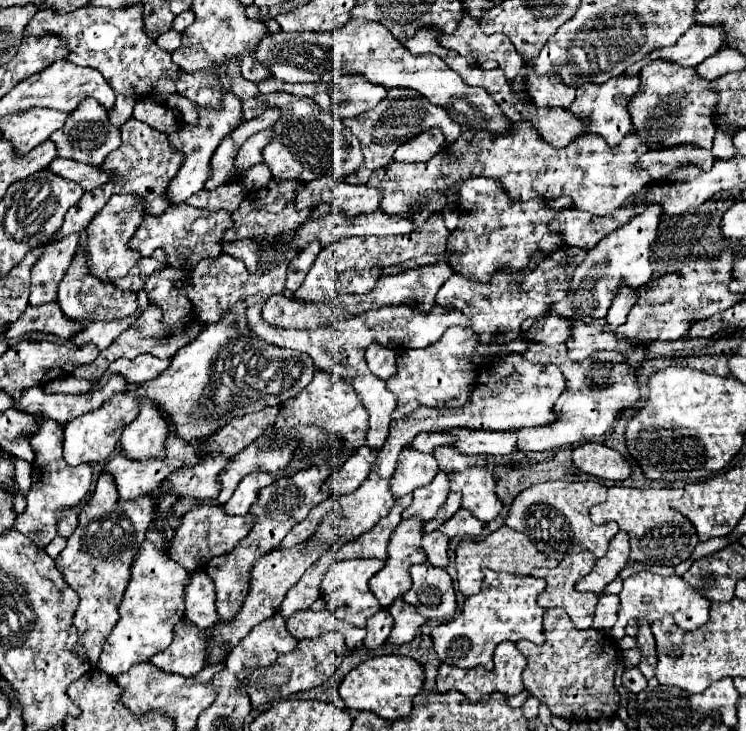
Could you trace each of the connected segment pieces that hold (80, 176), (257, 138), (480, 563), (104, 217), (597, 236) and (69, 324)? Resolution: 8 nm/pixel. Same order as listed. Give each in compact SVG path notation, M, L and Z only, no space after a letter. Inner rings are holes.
M55 158L55 162L51 162L49 170L51 170L53 174L59 174L59 176L65 178L65 180L77 182L85 192L95 190L97 186L109 182L111 176L113 176L113 174L109 174L109 172L101 172L101 170L95 168L95 166L87 166L87 164L73 162L73 160L65 160L65 158Z
M269 128L269 130L263 130L263 132L251 136L251 138L241 146L239 156L237 156L237 162L235 162L237 174L241 174L247 166L253 166L253 164L263 162L261 150L271 142L271 138L273 138L273 132L271 132L271 128Z
M501 526L497 532L489 534L483 540L463 540L455 550L455 564L459 574L459 590L463 596L479 594L481 590L481 570L491 568L495 572L511 572L511 574L531 574L533 568L555 568L559 562L545 556L535 548L535 544L517 530Z
M119 194L113 196L107 206L93 218L93 222L87 226L87 242L83 244L87 250L87 264L89 272L97 276L101 282L115 282L117 278L123 278L129 274L129 270L135 266L135 262L141 258L139 252L127 248L127 242L133 238L135 230L143 222L143 202L139 202L131 194Z
M571 208L559 212L559 218L551 222L551 230L555 230L555 234L563 234L563 242L567 246L579 246L583 250L589 250L607 234L627 224L631 218L631 210L627 208L619 208L613 214L595 218L591 218L591 214L587 212Z
M49 302L43 306L27 306L21 318L7 330L7 338L19 338L27 332L47 332L57 338L71 338L85 326L85 320L75 322L61 314L57 302Z

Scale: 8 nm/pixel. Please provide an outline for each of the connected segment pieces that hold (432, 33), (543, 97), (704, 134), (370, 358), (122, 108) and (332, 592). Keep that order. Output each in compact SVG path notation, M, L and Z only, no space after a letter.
M422 26L419 28L413 36L405 42L405 48L411 52L411 54L425 54L425 52L431 52L431 54L437 54L437 56L449 56L449 50L445 50L443 46L439 46L437 42L439 38L439 30L435 30L433 26Z
M535 72L529 74L527 94L537 102L537 106L561 106L567 108L575 100L575 88L565 86L559 76L545 74L539 76Z
M651 62L641 70L641 84L635 96L627 102L635 134L649 150L695 144L709 150L713 146L713 110L719 92L709 88L709 82L699 78L695 68L681 68L671 62Z
M371 344L365 354L365 362L369 370L381 380L389 380L395 374L395 350L383 348L379 344Z
M119 94L117 102L113 106L113 110L109 112L109 120L113 126L121 126L125 124L131 116L133 116L133 106L135 106L137 98L129 96L129 94Z
M377 558L333 562L331 568L323 574L323 586L321 586L321 598L327 602L327 610L331 610L339 620L345 620L353 626L363 628L365 620L381 610L379 602L373 598L369 590L369 578L375 576L383 566L385 562Z

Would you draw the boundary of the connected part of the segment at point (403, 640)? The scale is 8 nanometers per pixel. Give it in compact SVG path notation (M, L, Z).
M399 598L399 602L393 602L391 608L389 608L393 620L395 620L395 626L389 634L389 640L391 644L407 644L413 640L417 628L421 624L425 624L425 618L415 610L415 606L407 604L405 600Z

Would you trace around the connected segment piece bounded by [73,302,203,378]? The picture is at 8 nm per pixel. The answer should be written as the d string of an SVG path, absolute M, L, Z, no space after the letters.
M149 302L149 306L139 314L139 318L137 318L125 332L121 332L121 334L115 338L115 342L113 342L109 348L105 348L105 350L97 356L97 360L95 360L93 364L77 366L75 372L73 372L73 376L75 376L75 378L91 378L91 376L93 376L93 378L101 378L103 372L109 368L109 364L111 364L113 360L117 360L117 358L123 358L123 356L129 358L129 360L137 358L139 354L153 354L153 356L157 356L157 358L173 358L175 352L177 352L181 346L189 344L201 330L203 330L203 324L199 324L199 318L195 318L193 312L187 316L187 322L183 322L183 326L175 326L175 328L167 330L167 326L163 326L163 322L161 322L161 310L159 310L159 306L155 306L153 302Z

